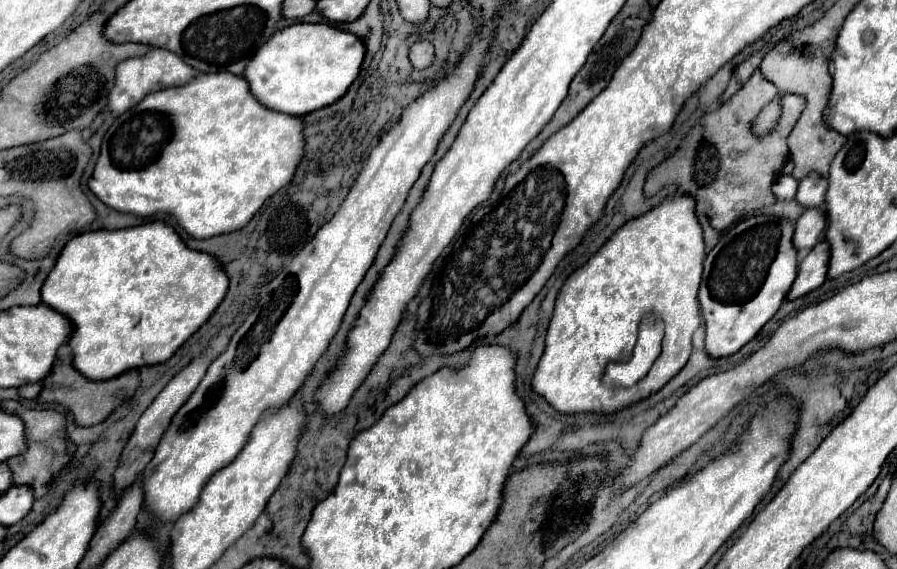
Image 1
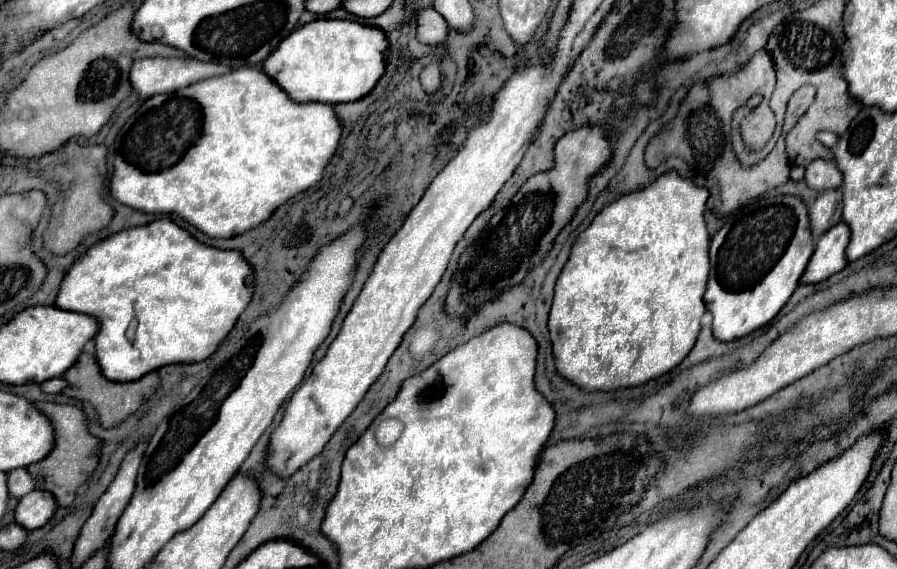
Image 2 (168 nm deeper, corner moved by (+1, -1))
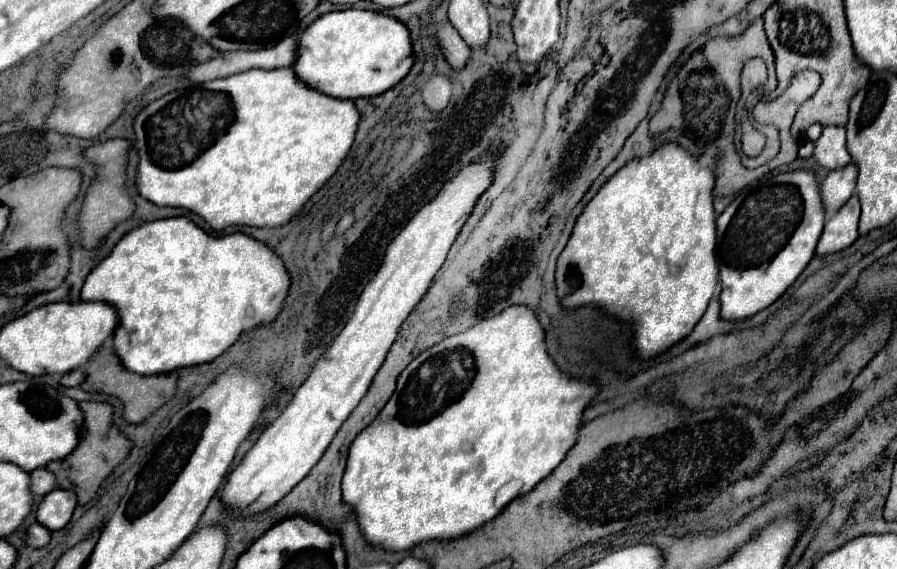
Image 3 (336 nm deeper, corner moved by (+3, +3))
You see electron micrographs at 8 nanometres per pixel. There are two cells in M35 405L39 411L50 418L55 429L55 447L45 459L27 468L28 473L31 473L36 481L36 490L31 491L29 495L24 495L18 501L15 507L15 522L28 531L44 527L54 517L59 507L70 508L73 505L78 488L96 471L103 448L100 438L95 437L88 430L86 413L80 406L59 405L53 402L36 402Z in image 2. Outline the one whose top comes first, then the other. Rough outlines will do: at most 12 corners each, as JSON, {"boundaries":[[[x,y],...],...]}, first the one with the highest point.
{"boundaries":[[[36,402],[55,447],[27,471],[70,508],[100,463],[80,406]],[[45,490],[24,495],[15,522],[28,531],[44,527],[59,508]]]}

